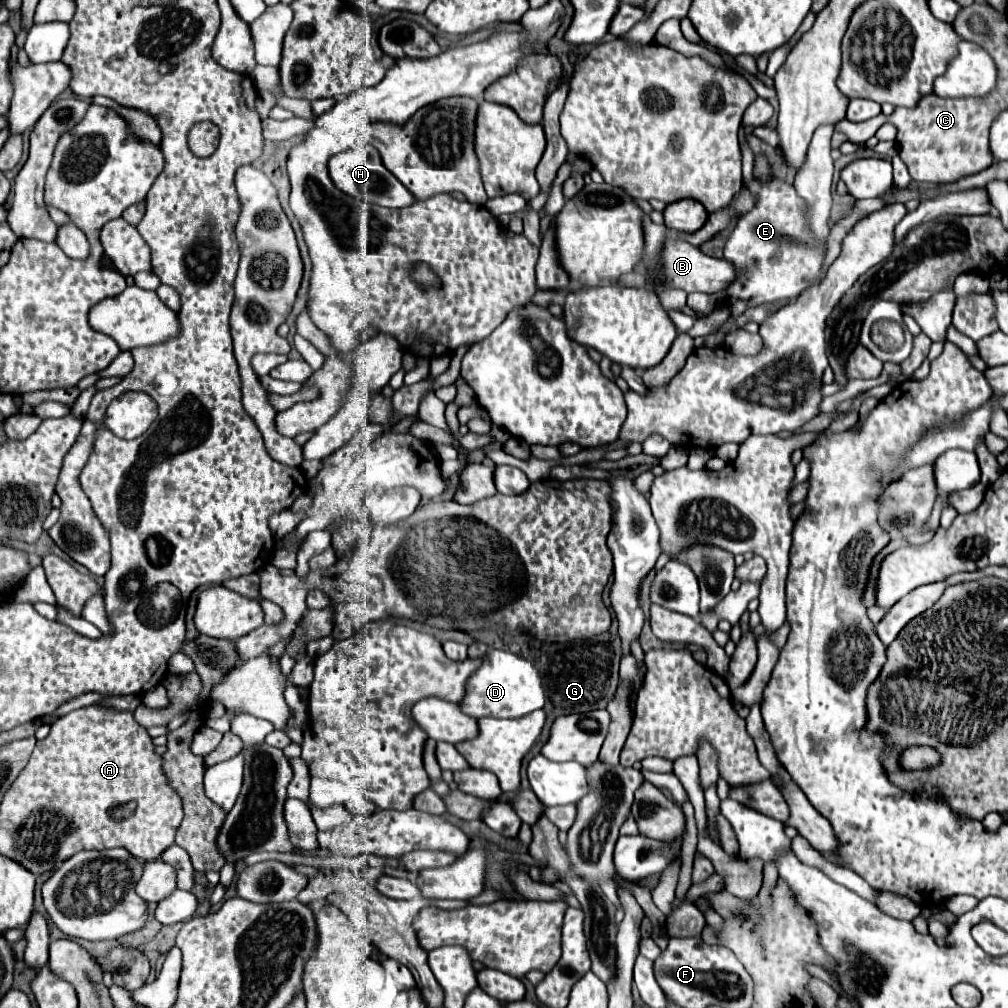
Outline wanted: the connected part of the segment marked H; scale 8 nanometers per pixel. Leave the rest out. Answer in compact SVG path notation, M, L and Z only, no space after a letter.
M370 144L336 154L328 164L328 172L338 190L342 190L344 194L350 194L352 198L360 198L368 204L404 208L404 206L410 206L412 202L416 202L416 198L410 196L410 192L406 192L406 188L402 188L402 184L398 184L398 180L394 180L394 176L390 176L390 172L386 172L386 168L382 168L378 150L372 148Z

